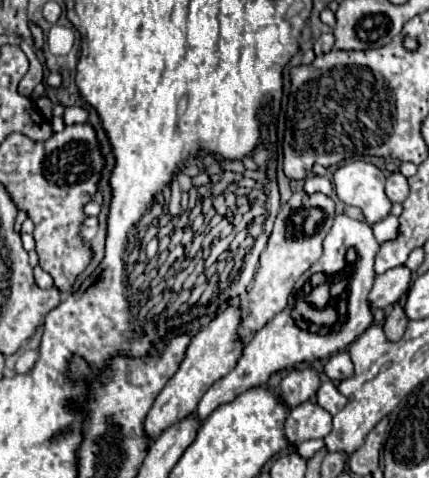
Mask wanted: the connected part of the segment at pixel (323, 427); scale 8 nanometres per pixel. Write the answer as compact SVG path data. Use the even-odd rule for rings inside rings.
M305 401L289 411L285 421L285 435L291 445L299 445L309 439L321 439L331 431L331 415L317 403Z

